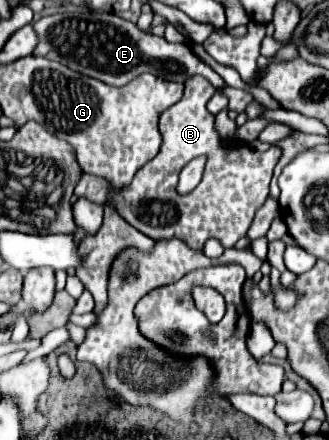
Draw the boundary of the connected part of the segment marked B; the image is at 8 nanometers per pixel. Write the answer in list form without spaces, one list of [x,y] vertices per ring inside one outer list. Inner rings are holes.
[[[190,76],[184,84],[186,84],[186,90],[184,90],[182,100],[160,114],[160,122],[158,122],[158,130],[162,134],[160,152],[146,166],[142,166],[136,172],[130,186],[126,186],[122,192],[116,194],[116,210],[136,230],[140,230],[142,234],[146,234],[154,240],[178,238],[184,244],[188,244],[192,250],[202,250],[206,240],[216,238],[224,248],[232,248],[240,238],[246,236],[256,210],[268,198],[268,192],[270,192],[268,186],[270,186],[272,170],[282,156],[282,148],[272,146],[266,152],[256,152],[250,146],[234,142],[234,140],[222,142],[214,130],[214,116],[206,110],[206,104],[214,96],[216,88],[202,76]],[[196,156],[208,156],[206,168],[204,168],[204,178],[202,178],[200,186],[194,188],[194,192],[190,192],[188,196],[178,196],[176,194],[178,174]]]

